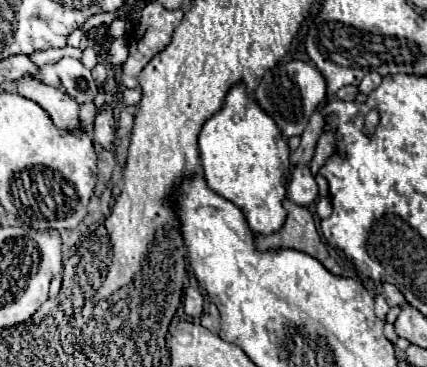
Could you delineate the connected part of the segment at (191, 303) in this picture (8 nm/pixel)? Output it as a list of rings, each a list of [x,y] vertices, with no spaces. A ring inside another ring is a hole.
[[[188,287],[184,297],[182,297],[182,307],[184,307],[184,313],[188,317],[200,317],[202,311],[204,311],[204,297],[198,289],[194,287]]]

